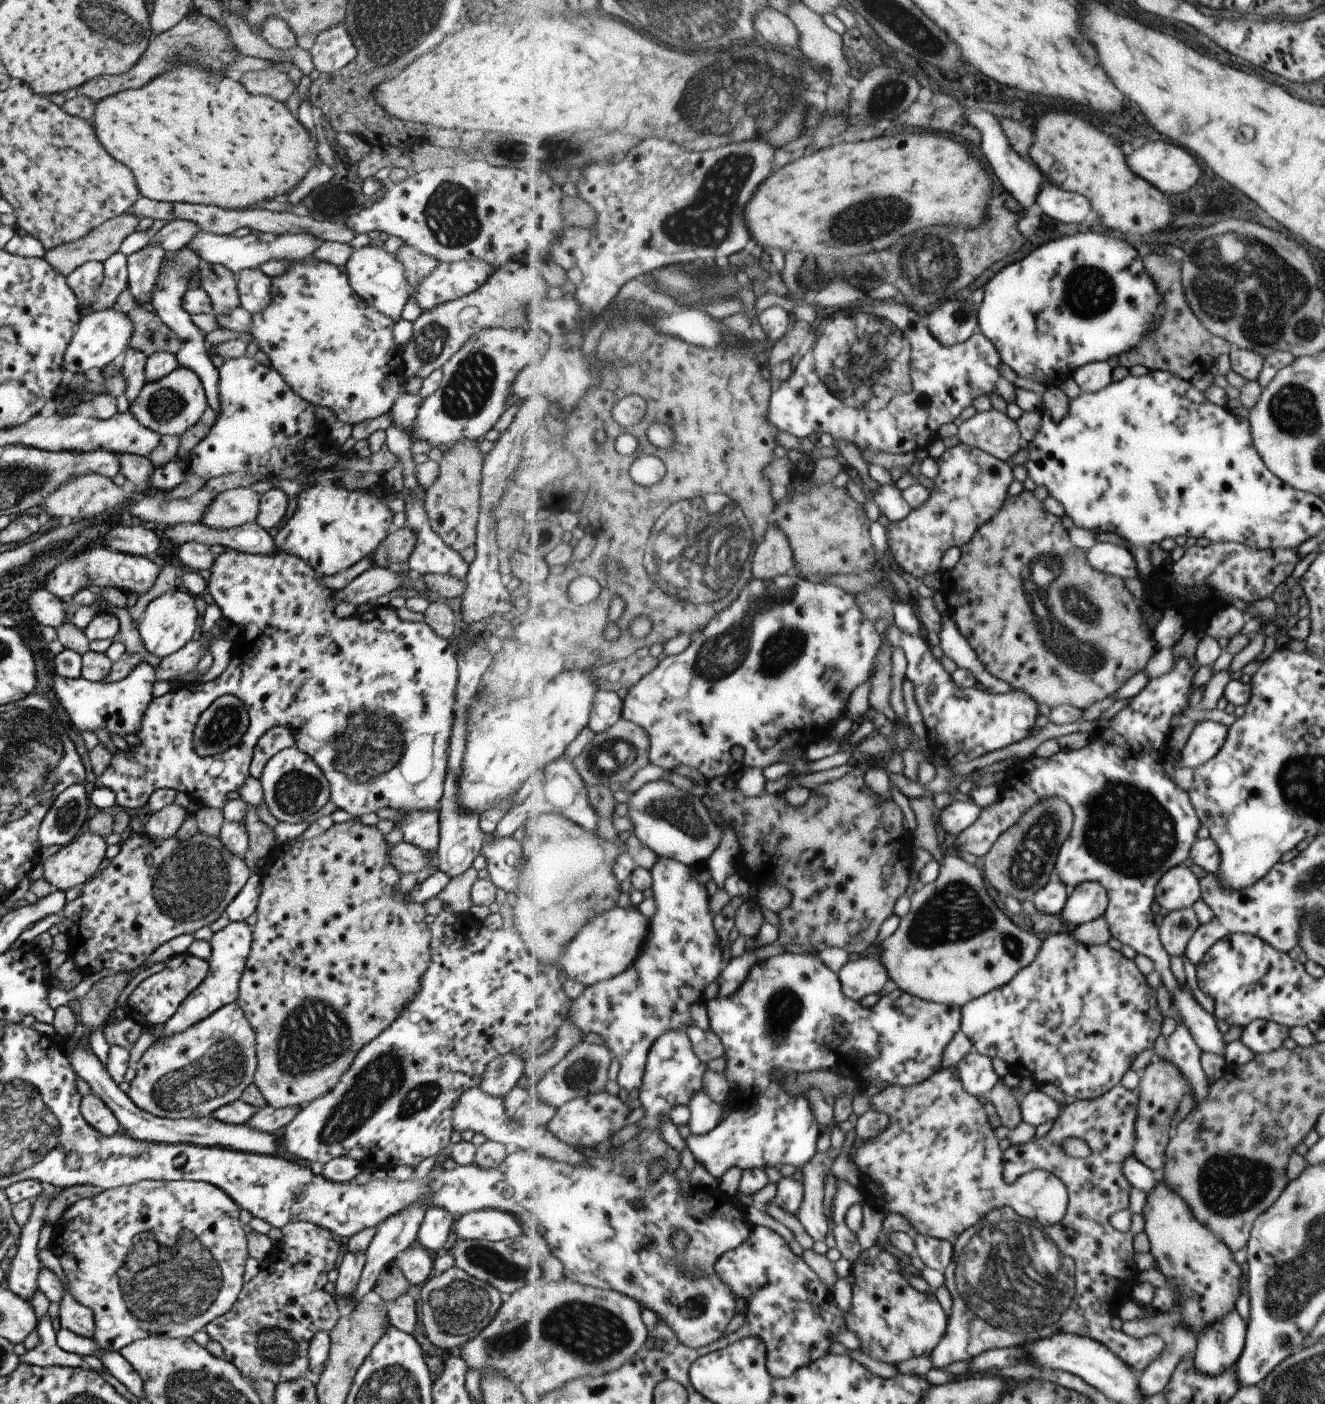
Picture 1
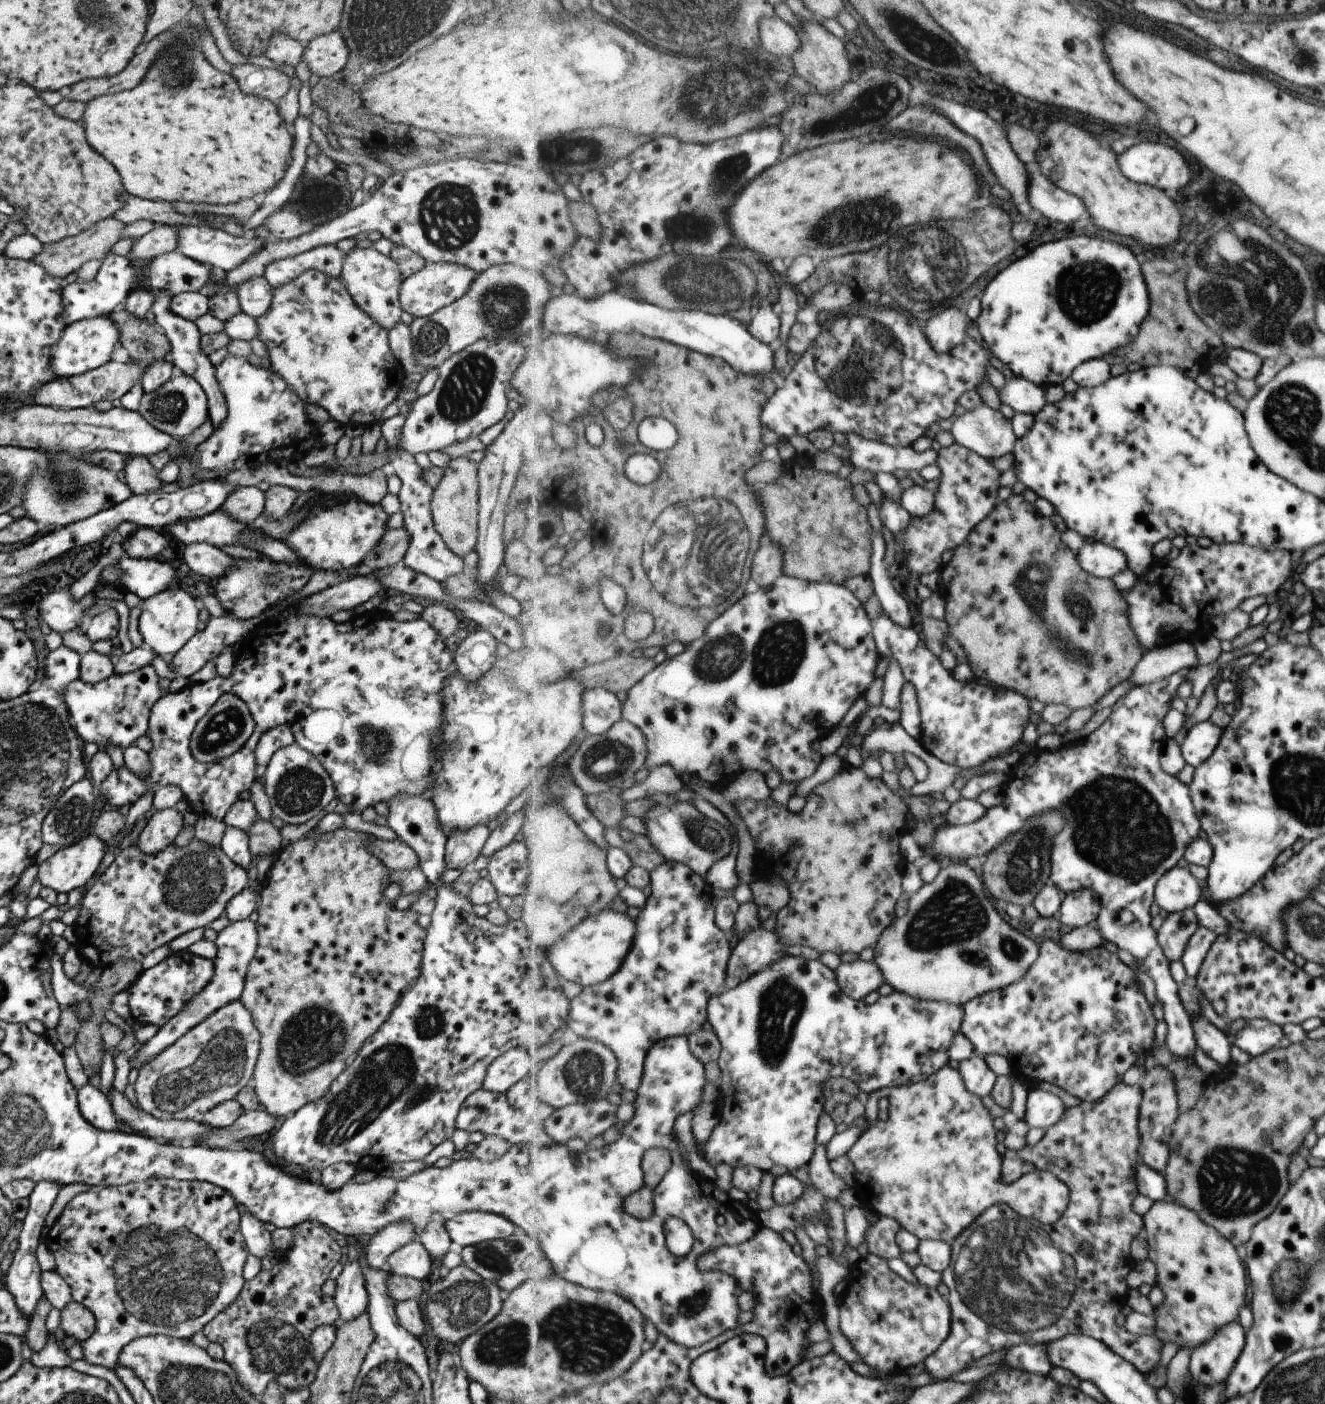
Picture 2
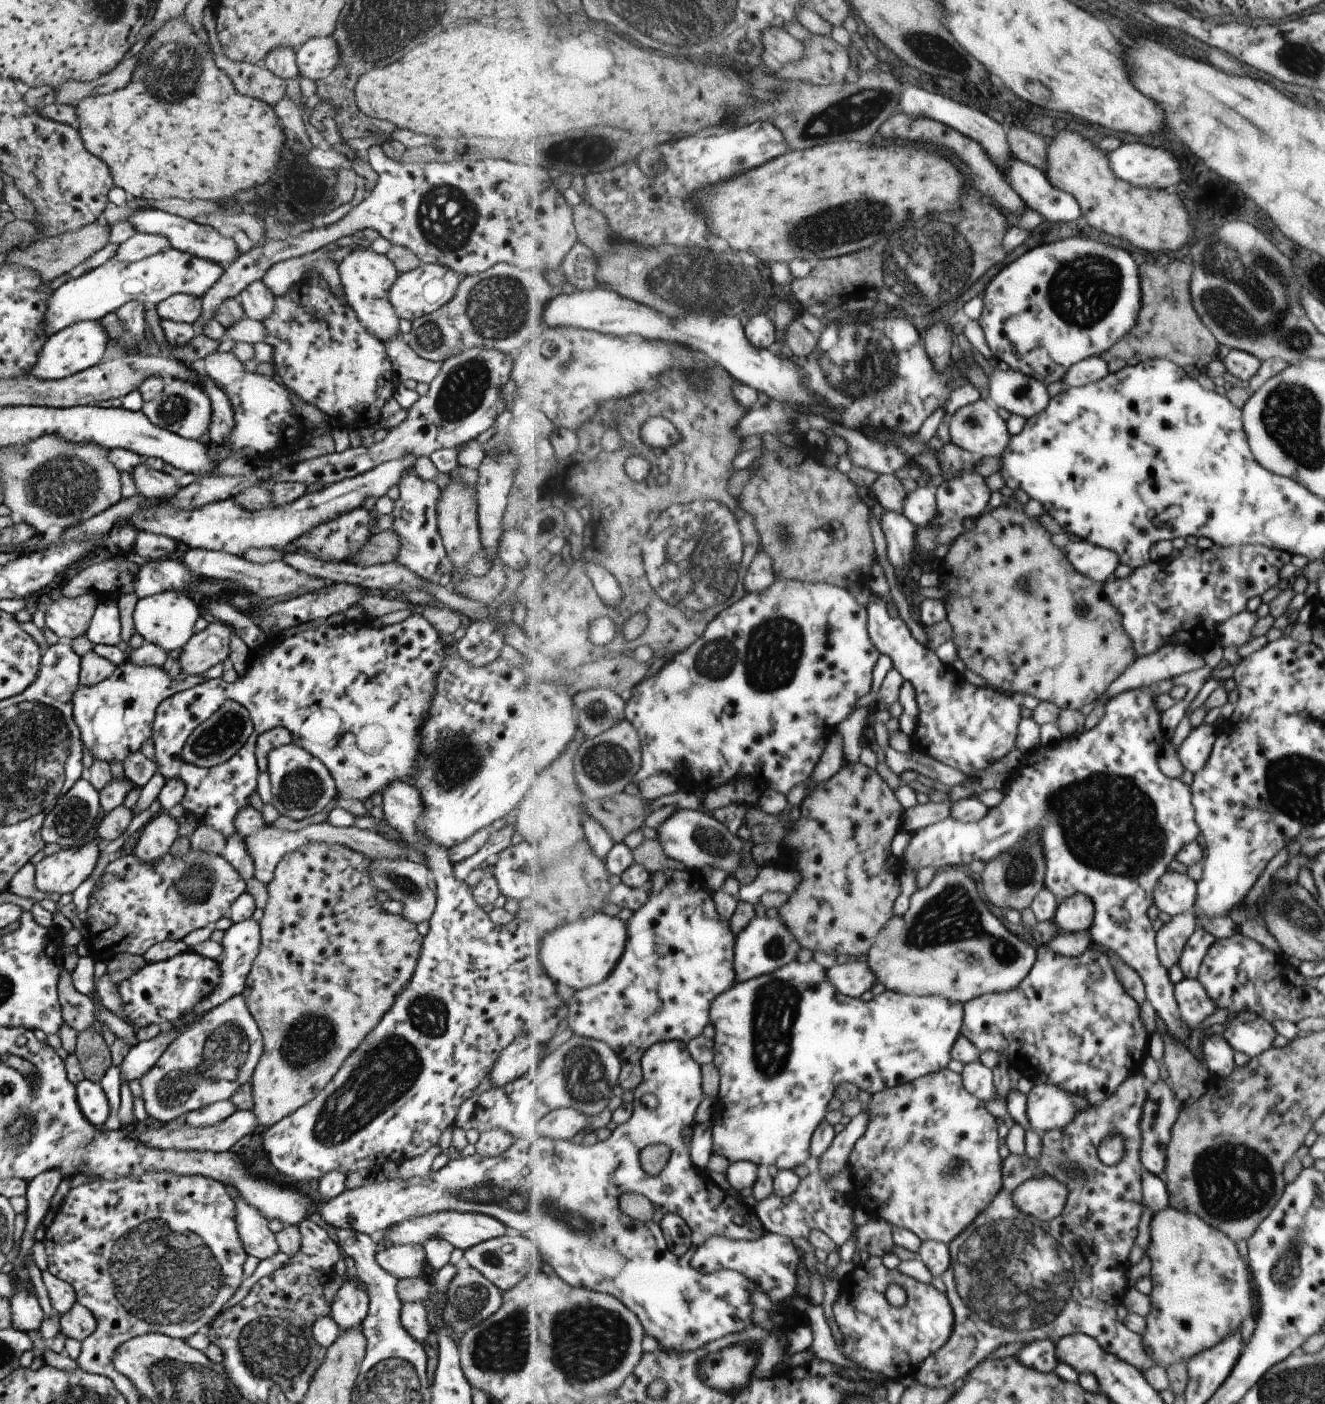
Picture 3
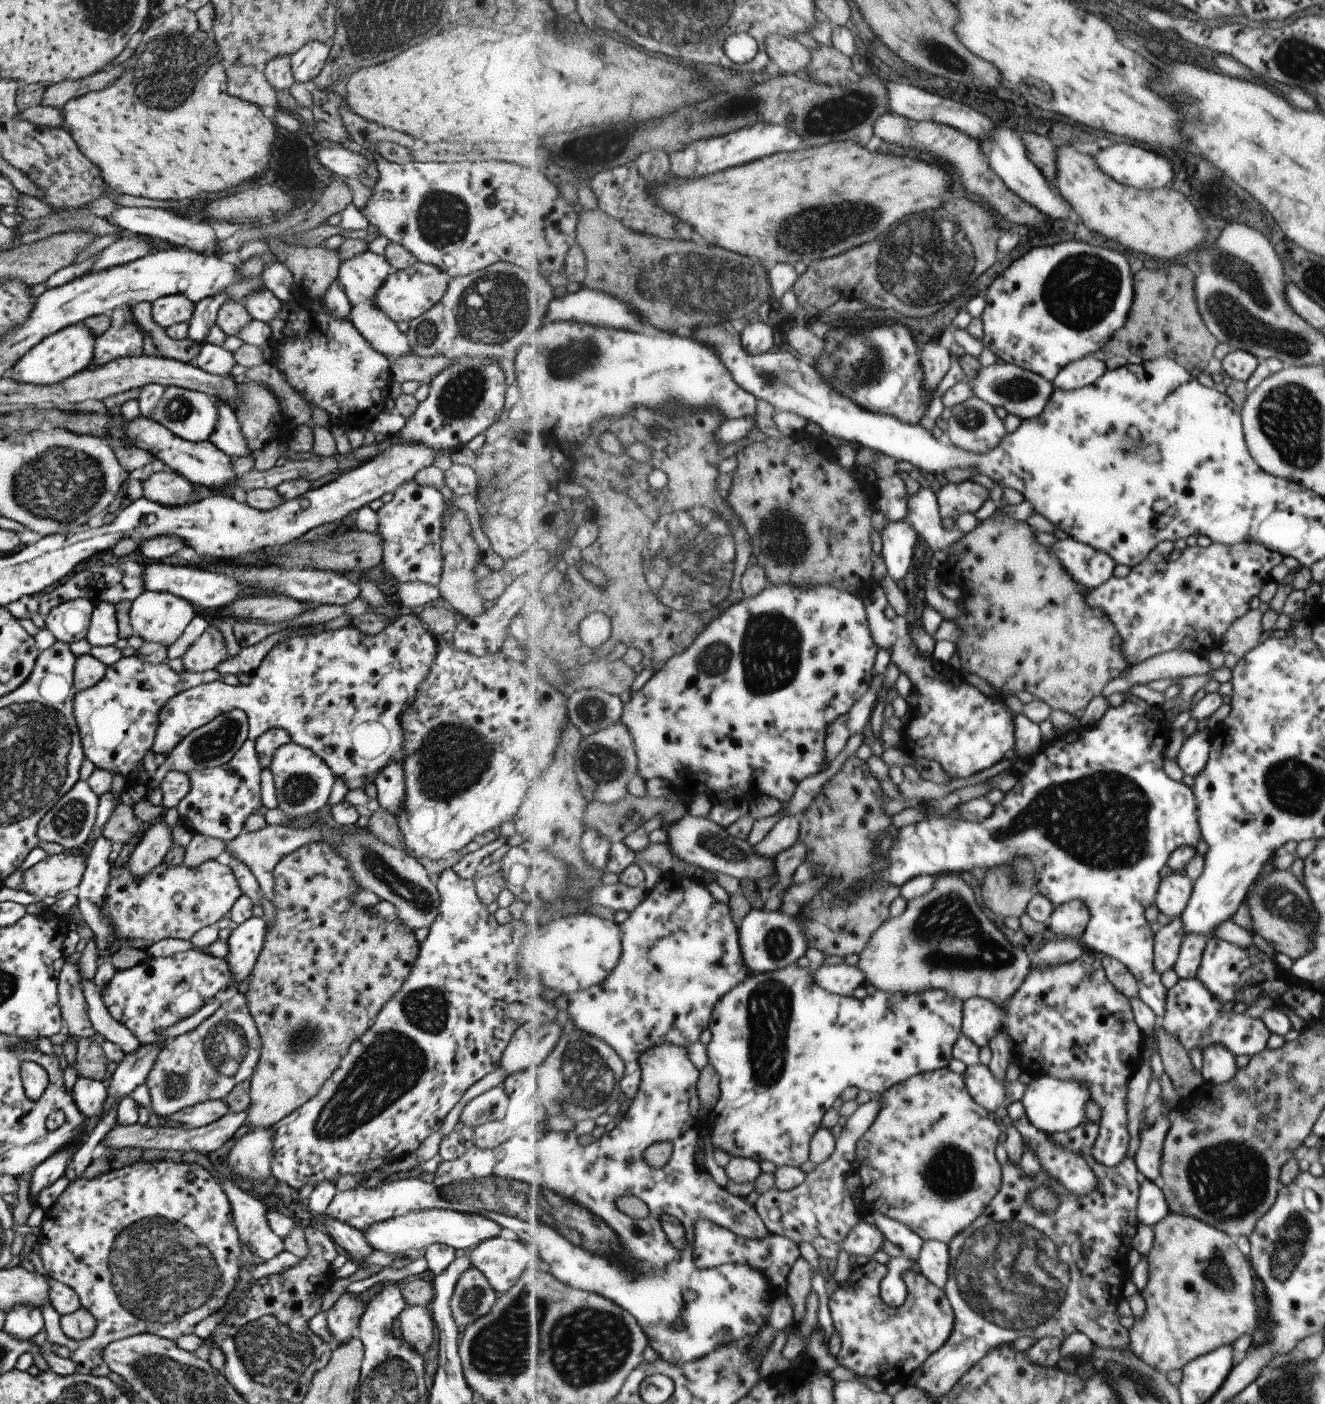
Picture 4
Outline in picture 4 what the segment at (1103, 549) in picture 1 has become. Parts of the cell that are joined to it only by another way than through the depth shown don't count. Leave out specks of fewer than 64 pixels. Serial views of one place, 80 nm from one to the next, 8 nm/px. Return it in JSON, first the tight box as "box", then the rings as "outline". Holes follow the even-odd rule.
{"box":[1049,537,1117,590],"outline":[[[1071,537],[1057,540],[1049,546],[1049,552],[1057,554],[1065,572],[1085,586],[1087,590],[1100,588],[1113,577],[1117,562],[1107,552],[1101,552],[1092,545],[1081,543]]]}

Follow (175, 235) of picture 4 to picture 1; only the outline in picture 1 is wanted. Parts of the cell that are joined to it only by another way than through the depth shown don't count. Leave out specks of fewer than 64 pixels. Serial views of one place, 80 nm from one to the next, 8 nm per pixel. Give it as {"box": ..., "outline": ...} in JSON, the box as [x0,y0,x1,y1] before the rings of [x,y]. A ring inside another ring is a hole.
{"box":[183,229,322,276],"outline":[[[200,229],[183,248],[191,248],[201,258],[201,263],[221,264],[231,274],[237,276],[244,269],[258,269],[267,260],[304,260],[322,243],[322,240],[307,234],[307,232],[281,234],[281,236],[276,233],[259,232],[258,234],[247,234],[247,236],[235,238],[235,236],[230,235],[211,234],[211,232],[205,232],[205,230]]]}

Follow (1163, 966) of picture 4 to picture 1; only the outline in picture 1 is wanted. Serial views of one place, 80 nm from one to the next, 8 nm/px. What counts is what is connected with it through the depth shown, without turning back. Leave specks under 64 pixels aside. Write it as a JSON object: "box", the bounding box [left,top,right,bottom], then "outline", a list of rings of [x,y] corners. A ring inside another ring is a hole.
{"box":[1160,908,1199,956],"outline":[[[1193,908],[1169,913],[1160,924],[1160,938],[1171,956],[1186,955],[1193,932],[1199,927]]]}

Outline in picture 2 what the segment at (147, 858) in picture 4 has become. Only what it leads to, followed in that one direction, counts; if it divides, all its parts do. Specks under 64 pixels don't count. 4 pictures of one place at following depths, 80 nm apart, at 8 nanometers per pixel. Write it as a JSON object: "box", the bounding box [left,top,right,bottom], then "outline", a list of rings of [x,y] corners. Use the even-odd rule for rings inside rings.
{"box":[134,808,188,856],"outline":[[[174,808],[156,810],[148,815],[148,821],[134,845],[145,856],[161,852],[165,846],[173,842],[188,817]]]}

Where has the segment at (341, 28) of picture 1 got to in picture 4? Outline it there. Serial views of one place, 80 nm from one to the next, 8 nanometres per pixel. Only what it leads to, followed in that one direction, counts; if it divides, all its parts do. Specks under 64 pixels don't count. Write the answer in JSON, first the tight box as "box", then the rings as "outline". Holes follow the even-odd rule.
{"box":[289,42,329,83],"outline":[[[307,42],[291,54],[289,70],[295,82],[306,83],[315,79],[323,69],[329,55],[329,42]]]}

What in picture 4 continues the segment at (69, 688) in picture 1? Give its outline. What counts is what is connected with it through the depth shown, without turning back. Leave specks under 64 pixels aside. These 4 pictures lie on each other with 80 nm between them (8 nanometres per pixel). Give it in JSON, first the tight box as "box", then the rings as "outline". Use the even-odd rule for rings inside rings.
{"box":[72,656,222,783],"outline":[[[141,656],[121,657],[114,664],[105,666],[105,672],[97,684],[77,691],[72,699],[72,712],[84,758],[94,768],[101,768],[111,776],[120,774],[124,780],[134,783],[131,773],[146,753],[152,751],[157,730],[157,716],[161,708],[173,696],[199,684],[222,680],[215,670],[174,672],[165,664],[148,664]]]}

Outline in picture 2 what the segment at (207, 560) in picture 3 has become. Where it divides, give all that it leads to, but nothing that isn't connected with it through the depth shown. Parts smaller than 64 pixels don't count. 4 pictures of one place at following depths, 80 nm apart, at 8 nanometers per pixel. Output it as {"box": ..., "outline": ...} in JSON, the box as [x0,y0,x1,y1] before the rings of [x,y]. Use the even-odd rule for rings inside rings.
{"box":[183,542,233,583],"outline":[[[201,542],[199,544],[187,544],[183,550],[183,563],[187,568],[200,576],[201,579],[212,583],[223,574],[225,568],[229,568],[233,558],[221,552],[211,544]]]}

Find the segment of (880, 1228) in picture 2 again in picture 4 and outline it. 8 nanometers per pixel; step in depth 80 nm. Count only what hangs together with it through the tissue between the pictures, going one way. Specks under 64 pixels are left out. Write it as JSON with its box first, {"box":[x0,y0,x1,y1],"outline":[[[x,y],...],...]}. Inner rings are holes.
{"box":[841,1220,885,1258],"outline":[[[863,1220],[849,1232],[849,1236],[845,1238],[841,1246],[842,1250],[845,1250],[853,1258],[861,1255],[870,1258],[881,1250],[885,1240],[883,1232],[879,1232],[877,1226]]]}

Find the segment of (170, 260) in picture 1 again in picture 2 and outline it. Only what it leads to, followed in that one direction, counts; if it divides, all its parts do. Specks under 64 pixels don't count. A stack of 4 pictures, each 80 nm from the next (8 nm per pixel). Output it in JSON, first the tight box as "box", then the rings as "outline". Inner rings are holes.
{"box":[151,294,227,430],"outline":[[[159,294],[159,296],[155,298],[151,307],[153,317],[155,317],[155,323],[157,323],[157,327],[164,334],[165,338],[167,338],[167,342],[169,342],[171,363],[175,371],[191,376],[193,380],[199,384],[201,390],[203,390],[206,397],[207,418],[209,418],[211,426],[213,426],[213,430],[215,430],[215,428],[225,420],[225,416],[227,416],[227,406],[225,405],[223,394],[219,389],[215,376],[213,376],[213,366],[209,362],[208,356],[205,356],[205,354],[201,352],[201,346],[199,346],[200,333],[195,327],[195,324],[189,322],[189,320],[179,318],[179,316],[173,314],[173,312],[169,312],[169,300],[171,300],[169,294],[165,294],[165,296]]]}

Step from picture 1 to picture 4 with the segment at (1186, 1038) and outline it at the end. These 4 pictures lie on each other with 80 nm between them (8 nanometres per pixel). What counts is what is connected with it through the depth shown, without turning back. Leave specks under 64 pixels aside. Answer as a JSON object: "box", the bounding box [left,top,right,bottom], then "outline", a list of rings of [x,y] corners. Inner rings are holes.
{"box":[867,698,1200,1020],"outline":[[[1130,698],[1115,708],[1111,706],[1106,710],[1102,719],[1090,727],[1083,727],[1068,731],[1065,735],[1044,744],[1033,756],[1031,760],[1031,768],[1029,772],[1019,777],[1017,786],[1006,794],[1005,800],[997,805],[994,814],[983,822],[969,822],[962,818],[953,818],[953,816],[943,816],[942,818],[932,818],[905,826],[898,830],[896,837],[892,839],[889,849],[886,852],[887,867],[878,872],[873,872],[873,876],[869,876],[867,888],[870,884],[881,886],[881,884],[891,884],[891,886],[903,887],[911,880],[919,876],[933,876],[937,878],[939,875],[952,874],[966,874],[974,868],[985,867],[986,871],[992,871],[993,868],[1004,867],[1005,864],[1011,864],[1015,859],[1025,856],[1030,858],[1037,870],[1037,892],[1047,896],[1053,902],[1053,908],[1057,909],[1059,906],[1069,903],[1073,900],[1081,900],[1087,904],[1091,919],[1089,925],[1085,930],[1085,934],[1081,936],[1081,942],[1087,951],[1097,952],[1103,956],[1109,956],[1121,962],[1125,968],[1134,976],[1139,988],[1139,999],[1151,1008],[1158,1020],[1162,1020],[1165,1012],[1168,1012],[1168,993],[1169,989],[1165,988],[1164,982],[1161,980],[1162,974],[1157,972],[1155,968],[1155,954],[1156,934],[1151,930],[1149,920],[1145,918],[1145,912],[1149,906],[1156,905],[1156,897],[1160,891],[1161,870],[1168,865],[1168,861],[1172,859],[1173,852],[1179,848],[1195,846],[1200,842],[1200,826],[1199,826],[1199,812],[1196,805],[1195,794],[1193,788],[1189,788],[1183,782],[1176,782],[1165,773],[1163,755],[1168,742],[1169,733],[1163,730],[1163,720],[1161,716],[1157,716],[1155,707],[1151,706],[1149,702],[1141,700],[1141,698]]]}

